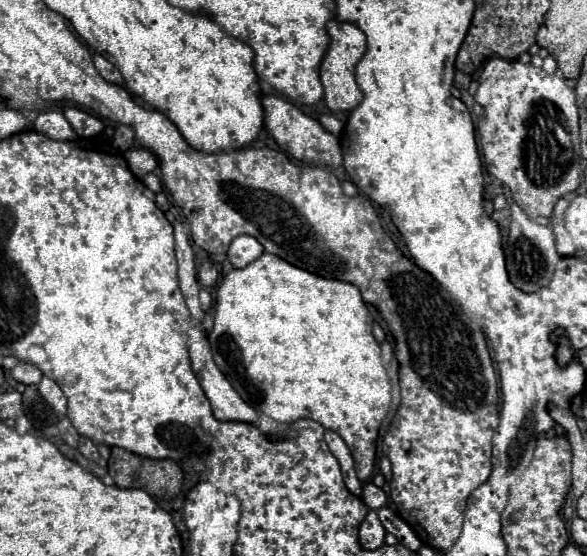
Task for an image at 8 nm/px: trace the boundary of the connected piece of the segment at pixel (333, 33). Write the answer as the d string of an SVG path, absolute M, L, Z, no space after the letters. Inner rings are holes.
M339 20L327 22L329 48L319 66L319 80L323 86L323 102L331 112L351 112L363 100L363 92L355 84L355 64L365 52L365 36L353 24L343 24Z

